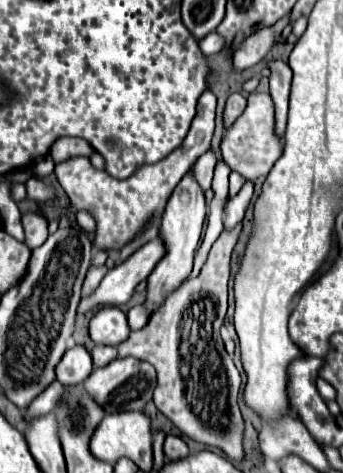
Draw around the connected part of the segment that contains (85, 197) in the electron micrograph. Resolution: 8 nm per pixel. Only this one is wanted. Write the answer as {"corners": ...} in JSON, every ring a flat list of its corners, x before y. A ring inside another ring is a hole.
{"corners":[[205,91,199,97,197,105,197,115,191,123,191,129,183,141,183,145,167,155,163,161,155,165,141,165,131,177,127,179,113,179,105,171,97,170,87,157,75,157,69,161,63,161,55,167,55,163,49,155,41,157,33,163,33,172,40,178,45,178,53,173,69,195,71,201,71,211,87,211,93,215,97,229,95,229,95,239,91,241,93,247,105,249,105,251,115,251,121,249,123,245,131,243,135,237,139,237,155,217,161,217,165,211,165,205,175,189,175,185,181,181,181,177,193,167,195,159,201,157,205,151,211,147,211,137,215,129,215,95,213,91]]}

